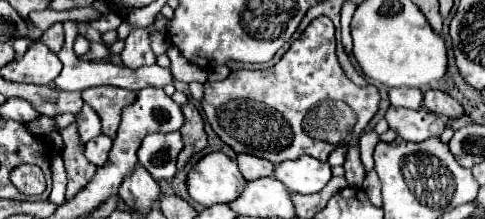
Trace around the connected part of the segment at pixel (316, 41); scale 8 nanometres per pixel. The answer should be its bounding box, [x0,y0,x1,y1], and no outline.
[202,17,380,165]

